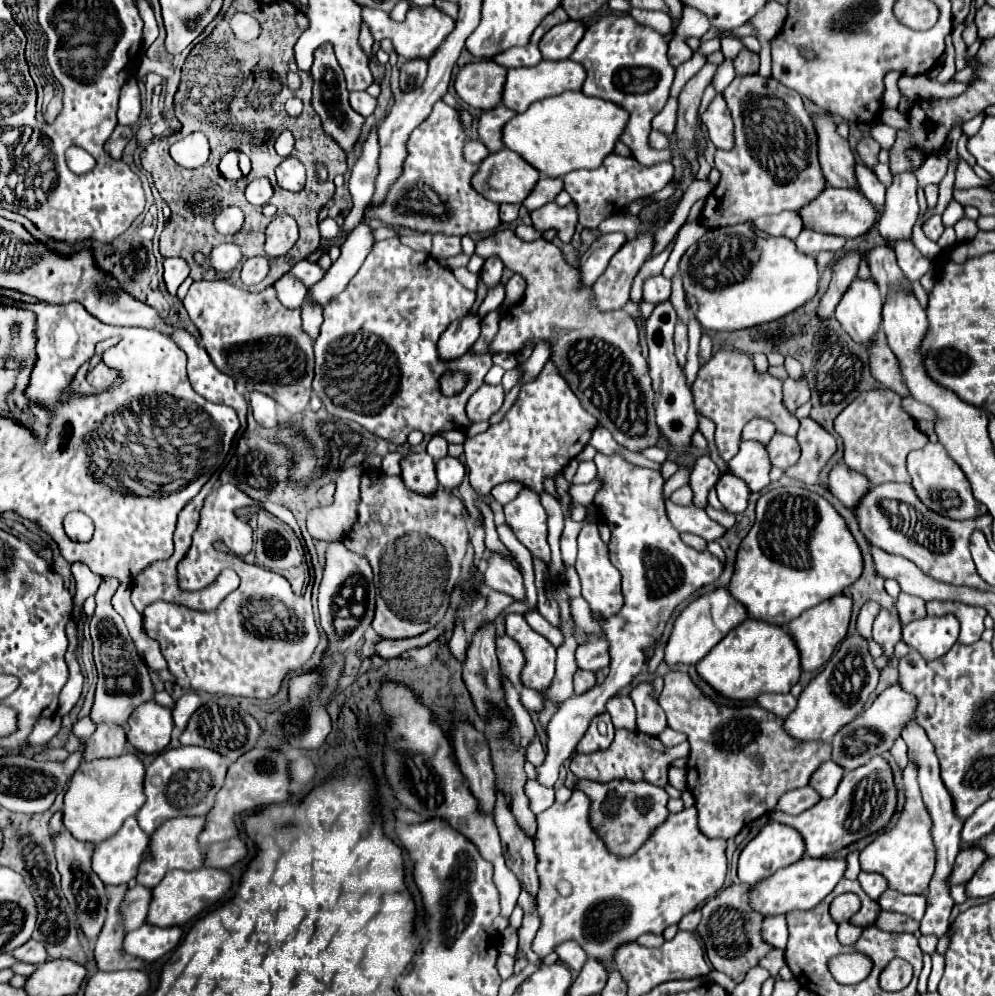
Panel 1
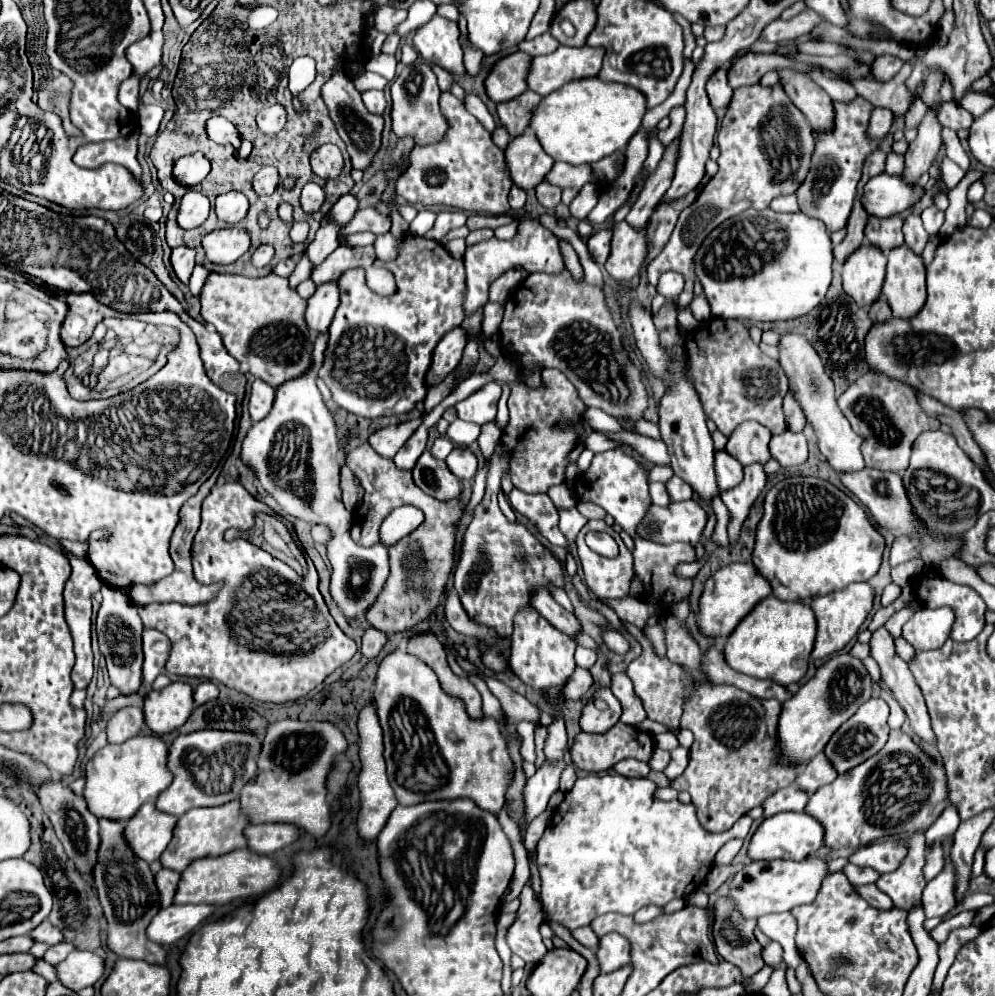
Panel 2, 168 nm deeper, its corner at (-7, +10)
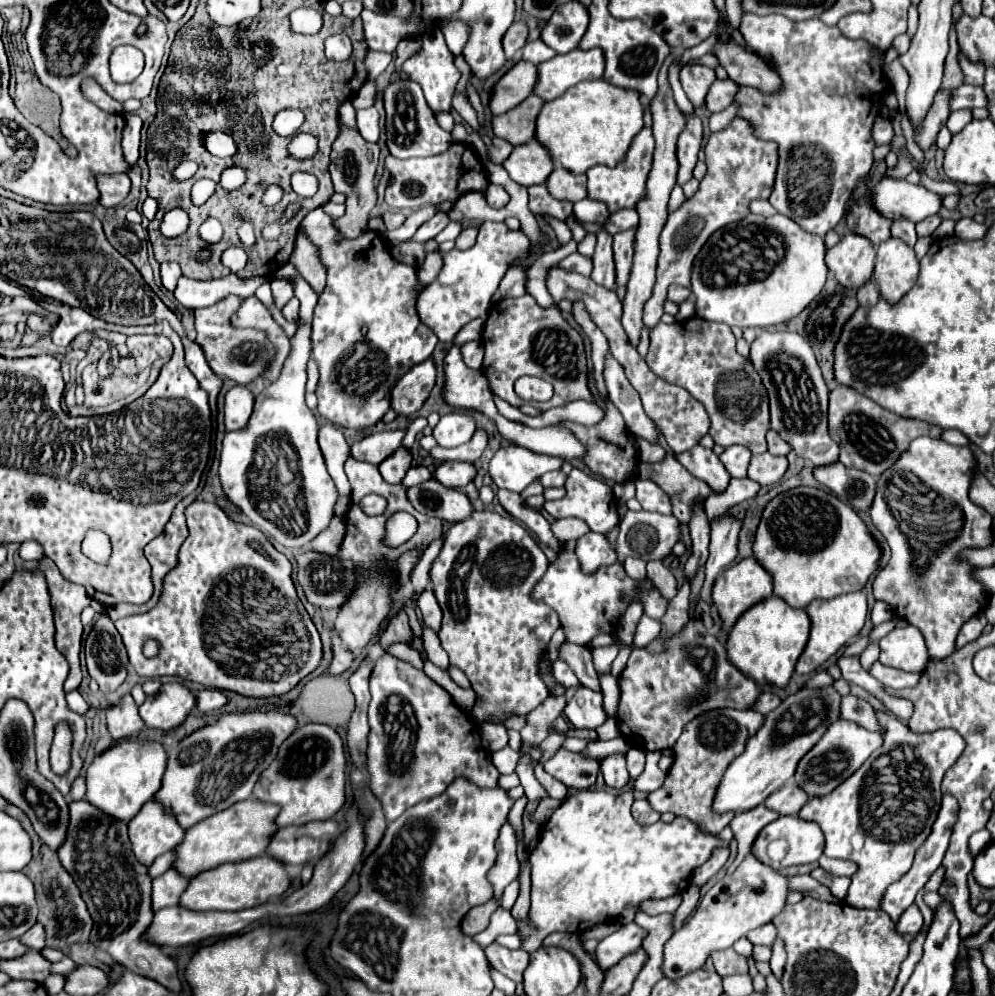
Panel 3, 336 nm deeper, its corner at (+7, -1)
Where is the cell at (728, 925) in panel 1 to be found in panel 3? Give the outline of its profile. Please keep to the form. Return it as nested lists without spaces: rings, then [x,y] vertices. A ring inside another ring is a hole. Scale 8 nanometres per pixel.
[[[721,949],[721,951],[713,951],[711,953],[715,971],[721,977],[729,977],[735,973],[747,973],[747,959],[739,953],[735,953],[733,949]]]

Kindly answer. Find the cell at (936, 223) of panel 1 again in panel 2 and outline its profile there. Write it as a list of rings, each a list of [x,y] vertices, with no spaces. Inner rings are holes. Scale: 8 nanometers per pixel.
[[[931,206],[931,208],[923,210],[921,218],[923,218],[925,230],[927,230],[929,234],[939,234],[939,228],[941,228],[943,222],[945,222],[945,212],[939,210],[939,208],[935,208],[935,206]]]

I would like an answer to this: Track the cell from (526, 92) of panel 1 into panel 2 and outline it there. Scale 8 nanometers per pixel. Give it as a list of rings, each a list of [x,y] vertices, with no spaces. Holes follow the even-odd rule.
[[[559,46],[553,54],[533,58],[531,72],[527,76],[529,90],[547,96],[559,90],[563,84],[587,76],[597,76],[603,66],[603,48],[593,46]]]

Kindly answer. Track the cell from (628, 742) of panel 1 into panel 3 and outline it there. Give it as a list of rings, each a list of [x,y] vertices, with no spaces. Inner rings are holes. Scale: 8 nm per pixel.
[[[559,749],[545,765],[545,771],[571,789],[589,789],[595,785],[601,761],[589,759],[581,753]]]

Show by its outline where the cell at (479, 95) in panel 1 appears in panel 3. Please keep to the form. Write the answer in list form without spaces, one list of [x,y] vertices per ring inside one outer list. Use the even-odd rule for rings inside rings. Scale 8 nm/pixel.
[[[529,61],[515,63],[495,85],[489,97],[489,109],[493,115],[507,113],[527,99],[537,81],[537,67]]]

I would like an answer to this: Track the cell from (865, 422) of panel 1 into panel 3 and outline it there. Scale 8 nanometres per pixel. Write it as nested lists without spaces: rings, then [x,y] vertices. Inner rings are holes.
[[[839,385],[829,393],[829,433],[839,443],[839,461],[845,467],[861,469],[873,477],[879,477],[885,469],[889,469],[913,439],[917,439],[919,435],[939,437],[941,431],[943,429],[937,425],[887,411],[869,397],[853,391],[853,387]]]

